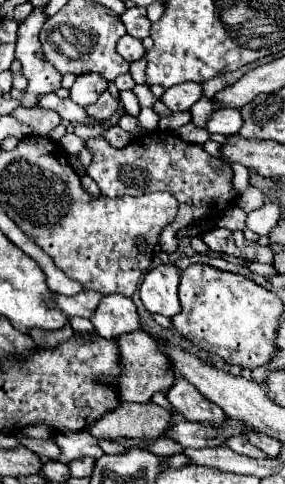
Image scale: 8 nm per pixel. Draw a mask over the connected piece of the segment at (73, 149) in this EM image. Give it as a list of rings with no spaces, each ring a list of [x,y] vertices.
[[[69,132],[59,140],[59,144],[68,155],[78,154],[82,148],[85,147],[85,143],[82,139],[77,137],[74,133]]]

